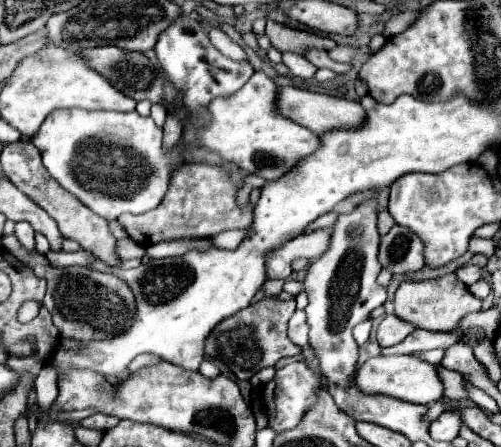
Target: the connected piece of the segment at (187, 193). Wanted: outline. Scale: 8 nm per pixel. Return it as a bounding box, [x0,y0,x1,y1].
[118,165,260,245]

